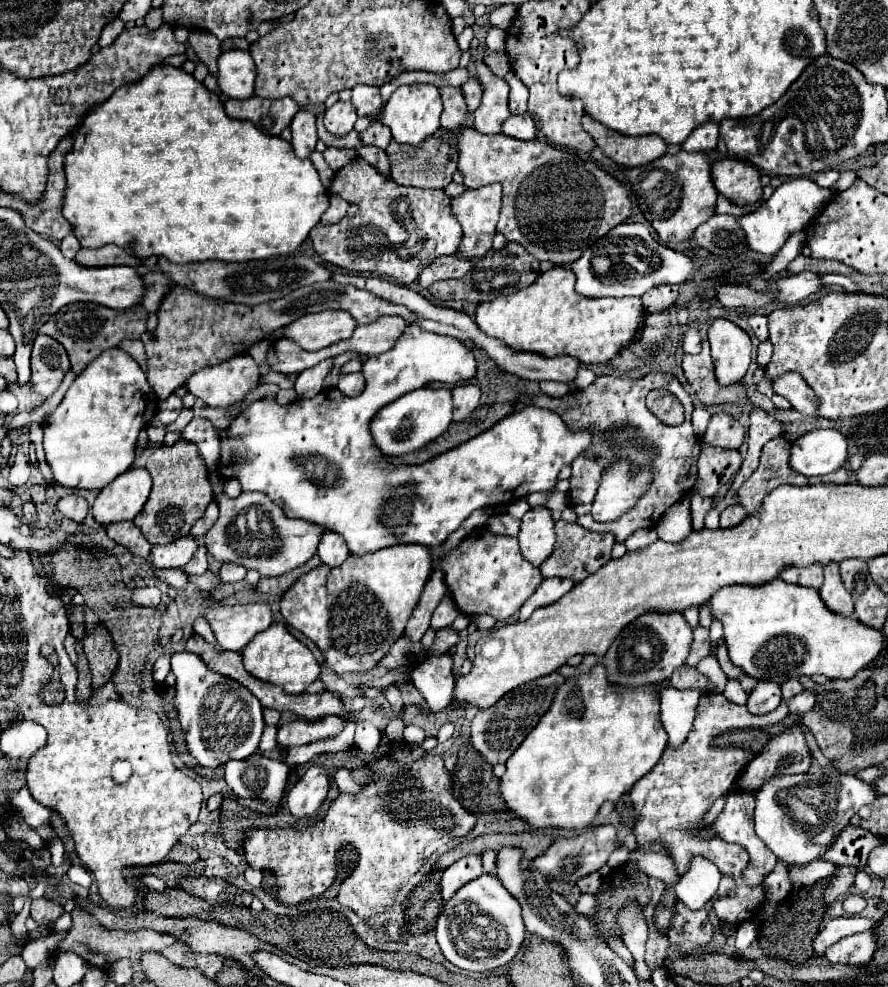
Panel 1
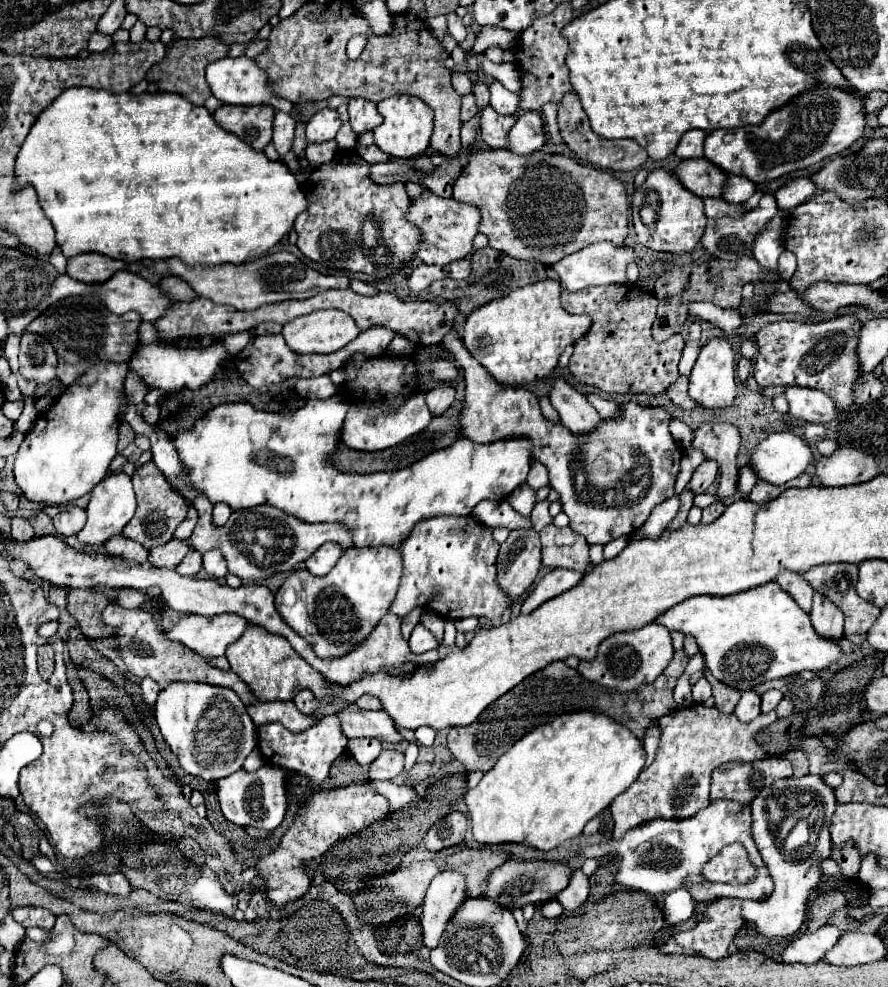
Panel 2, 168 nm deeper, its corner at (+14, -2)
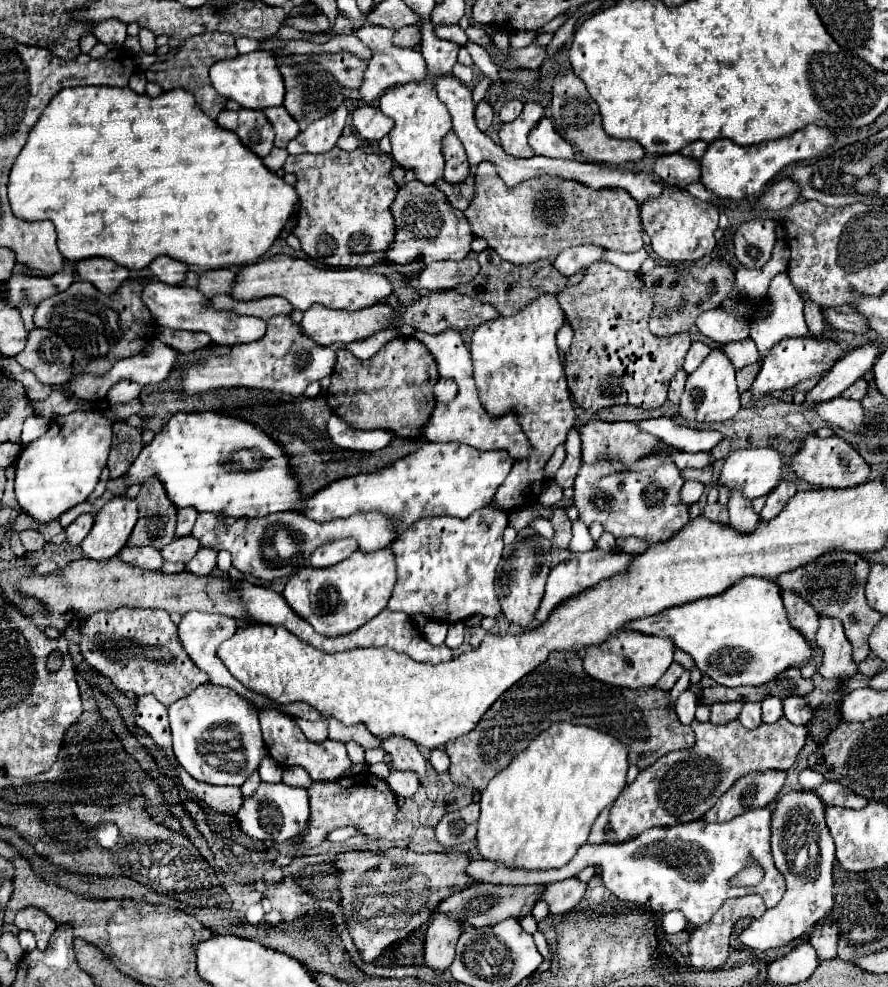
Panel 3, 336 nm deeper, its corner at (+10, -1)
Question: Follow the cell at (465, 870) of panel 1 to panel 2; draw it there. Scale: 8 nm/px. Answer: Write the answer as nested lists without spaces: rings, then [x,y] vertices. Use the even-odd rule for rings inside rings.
[[[443,871],[431,881],[423,901],[423,915],[421,915],[423,943],[429,949],[439,945],[447,921],[457,911],[463,899],[465,899],[465,877],[461,877],[461,873]]]

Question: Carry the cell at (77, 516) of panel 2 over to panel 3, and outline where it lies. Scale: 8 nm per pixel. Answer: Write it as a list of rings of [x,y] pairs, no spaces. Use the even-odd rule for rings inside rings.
[[[81,514],[65,532],[67,532],[67,542],[71,542],[73,546],[79,546],[83,542],[83,538],[91,532],[93,528],[93,516],[91,514]]]

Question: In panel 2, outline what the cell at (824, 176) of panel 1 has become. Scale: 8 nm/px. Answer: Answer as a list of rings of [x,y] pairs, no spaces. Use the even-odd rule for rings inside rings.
[[[801,177],[801,179],[795,179],[795,181],[787,183],[785,187],[781,187],[777,191],[775,199],[777,199],[779,207],[789,209],[789,207],[797,207],[797,205],[805,203],[815,193],[817,193],[817,185],[809,177]]]

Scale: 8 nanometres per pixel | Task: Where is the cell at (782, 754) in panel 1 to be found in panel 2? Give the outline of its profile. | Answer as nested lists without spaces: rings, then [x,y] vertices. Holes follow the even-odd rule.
[[[767,757],[753,763],[725,763],[713,771],[711,801],[731,799],[749,805],[757,797],[757,791],[791,775],[793,765],[785,757]]]

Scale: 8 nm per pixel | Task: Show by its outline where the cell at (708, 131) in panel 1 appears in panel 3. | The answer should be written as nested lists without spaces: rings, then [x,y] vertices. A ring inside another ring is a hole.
[[[691,142],[681,150],[681,154],[689,156],[689,158],[695,158],[695,160],[701,160],[705,150],[707,150],[707,142]]]

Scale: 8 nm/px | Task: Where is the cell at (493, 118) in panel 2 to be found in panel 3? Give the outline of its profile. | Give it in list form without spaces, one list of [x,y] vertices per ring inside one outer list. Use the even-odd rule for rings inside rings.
[[[527,102],[517,120],[499,126],[499,140],[505,154],[515,158],[529,158],[535,152],[529,148],[527,136],[543,118],[543,106],[539,102]]]

